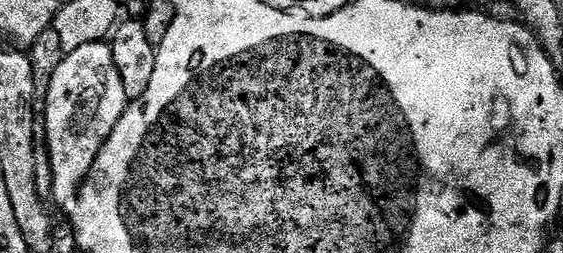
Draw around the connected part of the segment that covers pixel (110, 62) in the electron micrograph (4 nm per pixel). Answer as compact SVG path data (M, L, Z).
M105 41L95 42L66 54L44 95L43 139L49 148L53 174L51 199L69 209L76 203L81 184L89 176L91 165L95 165L95 157L99 157L127 106L123 80L119 78L119 69L115 69L112 46Z

